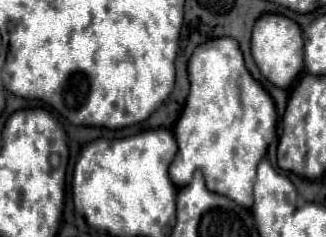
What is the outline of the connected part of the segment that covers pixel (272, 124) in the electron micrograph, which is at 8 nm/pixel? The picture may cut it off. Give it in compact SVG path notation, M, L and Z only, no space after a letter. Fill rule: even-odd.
M229 36L213 38L199 44L187 62L187 74L189 74L189 94L185 108L175 124L175 140L179 144L179 152L171 162L169 178L177 188L181 188L191 182L191 174L195 170L201 170L205 176L205 184L207 188L211 188L211 192L227 196L237 204L243 204L243 208L251 208L255 168L259 160L265 156L269 142L276 137L278 116L273 98L249 74L239 44Z

